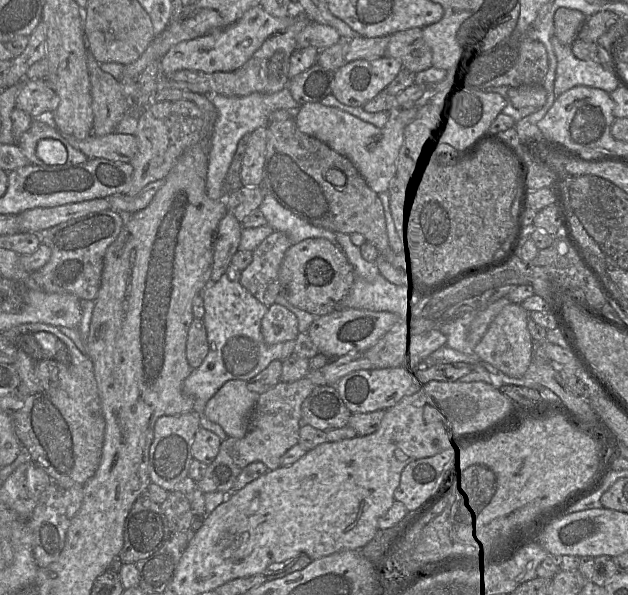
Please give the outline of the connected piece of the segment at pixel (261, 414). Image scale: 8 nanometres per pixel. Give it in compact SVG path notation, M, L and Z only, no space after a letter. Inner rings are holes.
M304 377L289 383L280 381L259 395L246 435L242 438L227 437L221 442L216 458L207 466L203 478L196 482L197 488L204 494L231 493L236 478L247 465L262 462L269 471L280 467L282 456L299 441L302 404L316 387L308 377Z

